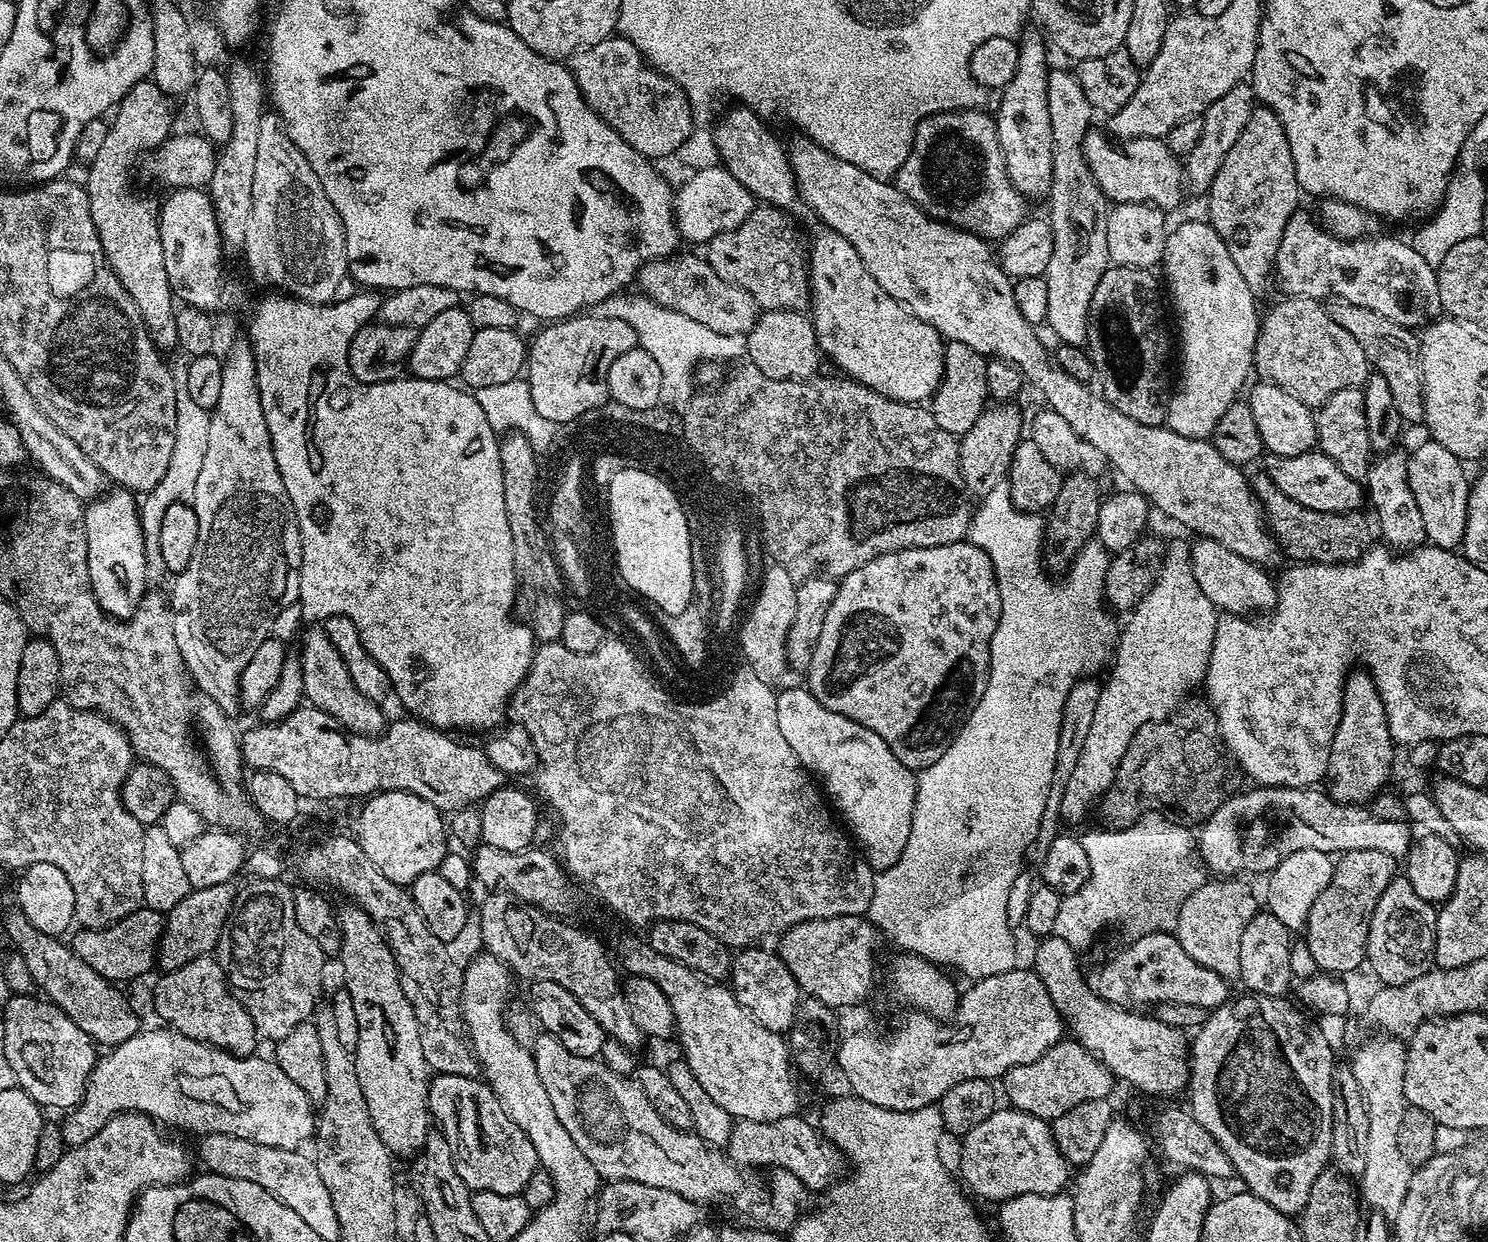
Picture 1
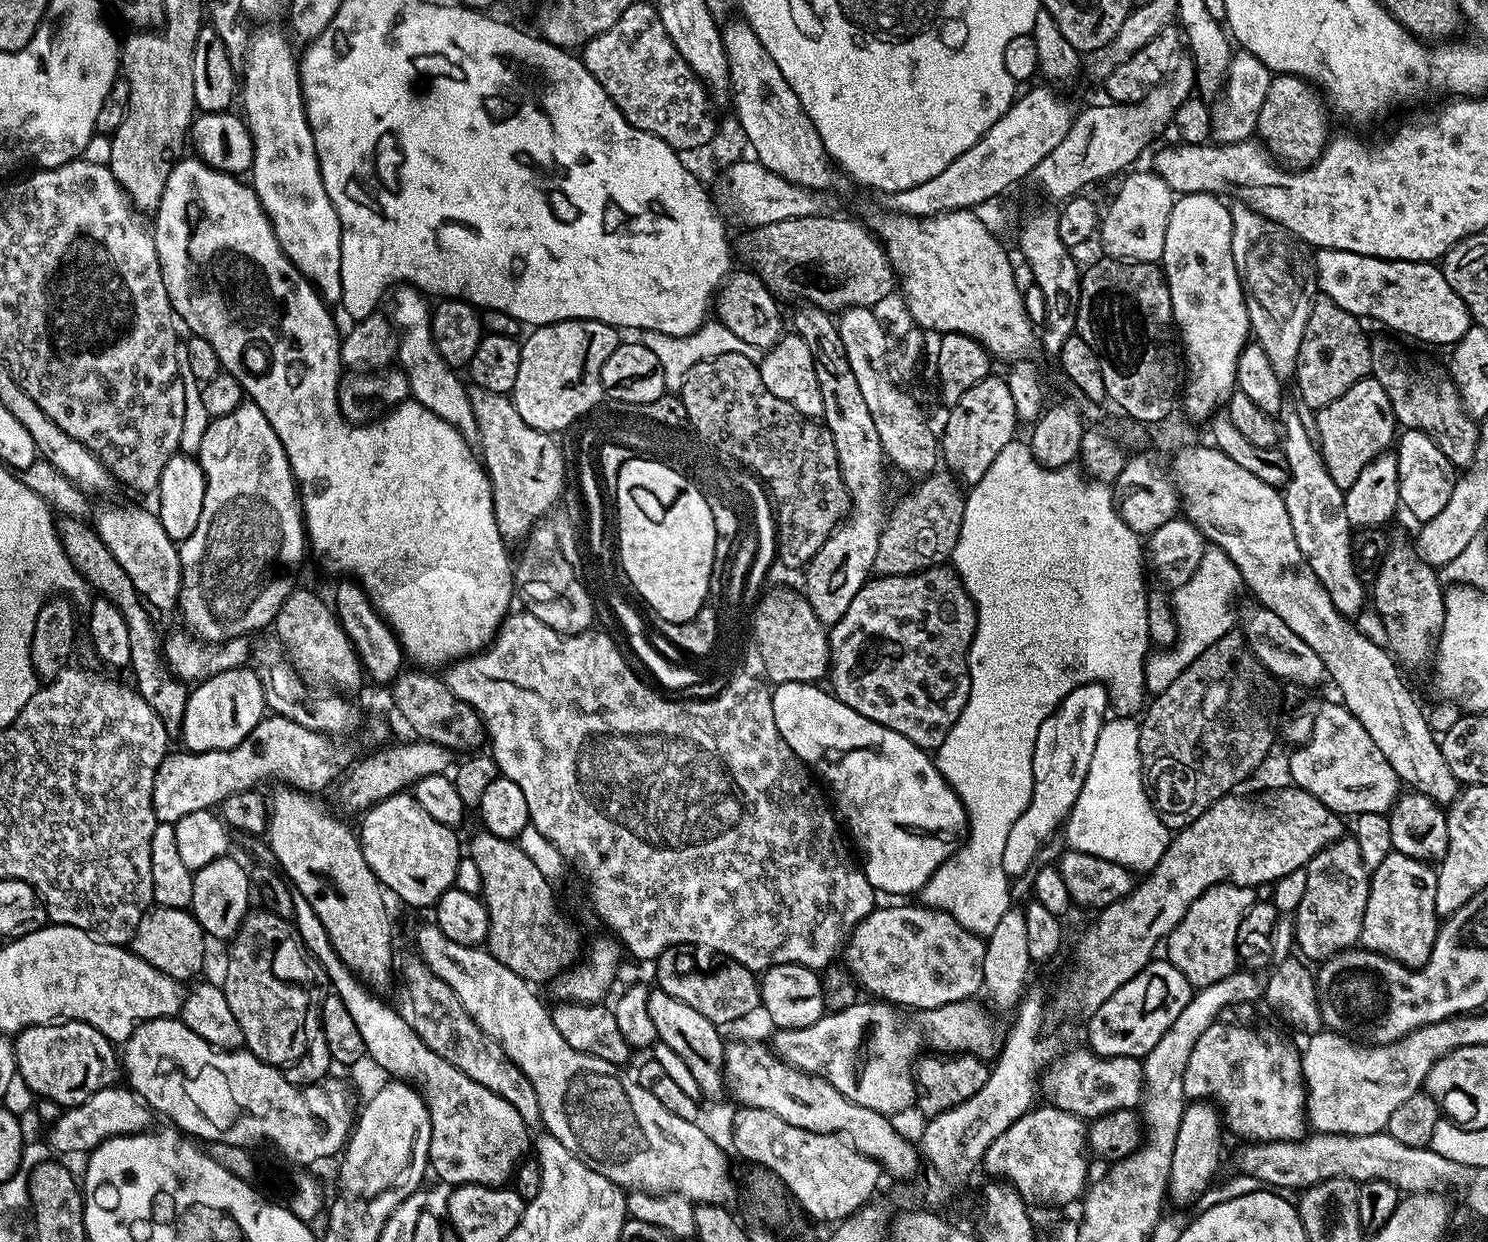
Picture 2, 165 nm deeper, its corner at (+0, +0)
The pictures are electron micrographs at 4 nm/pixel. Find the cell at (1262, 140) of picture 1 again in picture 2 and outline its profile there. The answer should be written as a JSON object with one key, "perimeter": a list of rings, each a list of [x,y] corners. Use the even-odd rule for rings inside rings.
{"perimeter":[[[1273,75],[1270,90],[1258,114],[1255,135],[1261,136],[1282,159],[1289,160],[1296,164],[1292,166],[1303,170],[1320,159],[1329,139],[1328,116],[1324,113],[1324,104],[1326,108],[1325,97],[1303,76]]]}

